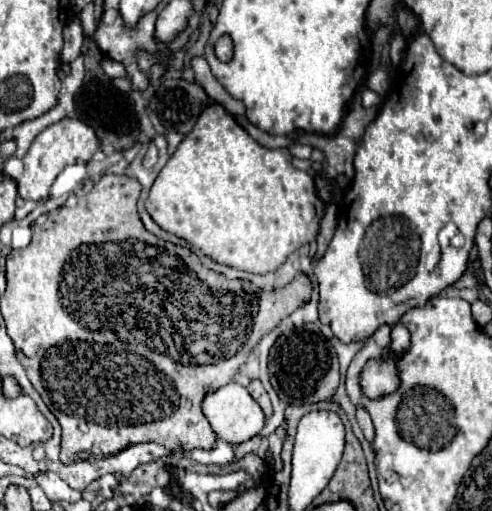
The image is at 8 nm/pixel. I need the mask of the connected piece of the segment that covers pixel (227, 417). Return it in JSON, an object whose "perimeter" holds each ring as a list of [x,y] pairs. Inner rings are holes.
{"perimeter":[[[230,382],[222,388],[218,388],[216,392],[208,394],[202,402],[202,412],[206,416],[206,420],[210,422],[214,434],[218,438],[222,438],[228,444],[242,444],[248,442],[250,438],[258,436],[264,428],[264,412],[258,406],[258,402],[248,394],[248,390],[236,382]]]}

